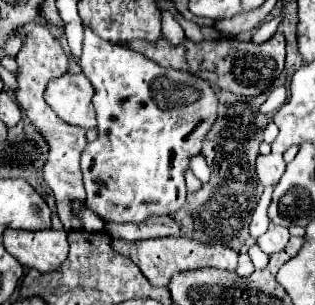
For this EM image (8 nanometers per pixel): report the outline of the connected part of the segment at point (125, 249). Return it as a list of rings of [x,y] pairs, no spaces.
[[[161,237],[161,239],[141,239],[141,241],[125,241],[125,239],[113,239],[113,249],[125,257],[129,257],[141,273],[149,279],[151,285],[163,285],[169,283],[173,273],[187,271],[187,269],[199,269],[199,267],[217,267],[235,271],[237,269],[237,251],[231,247],[221,247],[217,243],[197,243],[193,239],[185,237]]]

